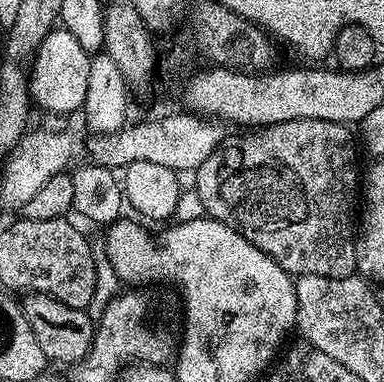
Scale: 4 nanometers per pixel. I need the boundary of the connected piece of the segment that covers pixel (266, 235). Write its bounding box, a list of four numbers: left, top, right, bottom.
[193,120,361,278]

